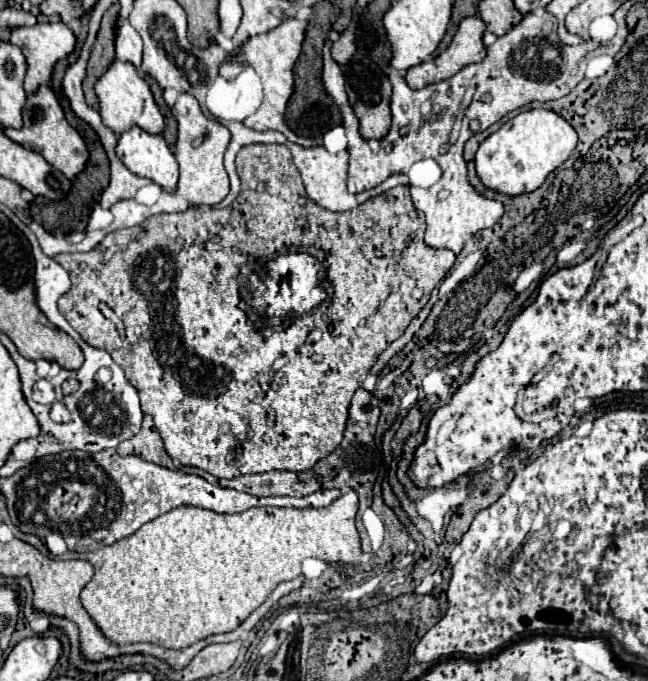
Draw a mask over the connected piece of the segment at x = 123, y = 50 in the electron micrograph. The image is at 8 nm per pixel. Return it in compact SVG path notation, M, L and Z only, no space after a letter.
M122 23L118 29L116 59L132 63L134 67L140 67L140 63L142 63L142 39L130 23Z

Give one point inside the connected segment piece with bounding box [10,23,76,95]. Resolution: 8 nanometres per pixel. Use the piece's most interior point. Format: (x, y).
(43, 45)

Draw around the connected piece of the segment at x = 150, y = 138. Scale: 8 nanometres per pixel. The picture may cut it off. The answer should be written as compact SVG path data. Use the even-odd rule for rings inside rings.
M132 127L120 135L116 153L134 175L152 179L164 191L174 193L178 163L162 135L150 135L140 127Z

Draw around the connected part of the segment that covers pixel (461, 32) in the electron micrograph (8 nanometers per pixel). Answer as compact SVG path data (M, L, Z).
M480 17L464 19L446 51L442 51L434 61L420 63L406 71L408 85L412 89L422 89L456 75L466 65L482 61L486 57L486 47L482 43L484 31L486 25Z

